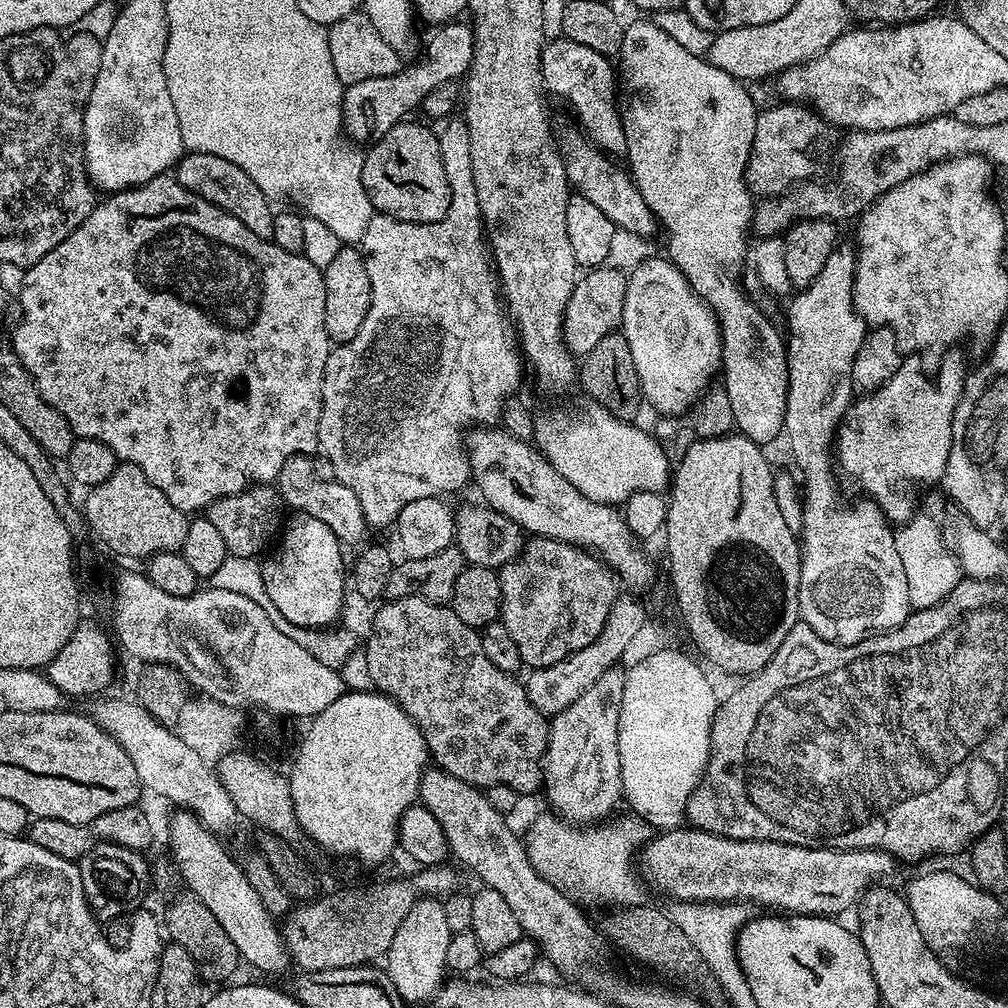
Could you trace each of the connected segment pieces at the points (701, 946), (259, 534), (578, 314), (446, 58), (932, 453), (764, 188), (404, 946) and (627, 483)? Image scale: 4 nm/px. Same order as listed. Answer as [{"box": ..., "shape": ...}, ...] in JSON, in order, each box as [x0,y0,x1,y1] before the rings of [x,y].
[{"box":[675,902,750,1000],"shape":[[[680,902],[675,908],[676,925],[681,928],[682,934],[686,934],[686,938],[690,938],[698,954],[702,954],[702,962],[706,962],[711,977],[716,978],[716,984],[724,991],[725,998],[740,1000],[750,997],[750,982],[744,980],[742,966],[736,961],[736,935],[750,919],[749,909],[740,902]]]},{"box":[206,484,286,560],"shape":[[[257,484],[245,488],[236,496],[227,496],[211,504],[206,509],[206,519],[214,522],[214,527],[221,532],[229,557],[250,560],[259,557],[259,552],[272,539],[277,539],[282,528],[280,515],[283,512],[286,512],[286,505],[280,499],[279,491],[267,484]]]},{"box":[563,266,627,358],"shape":[[[601,266],[588,271],[579,277],[570,294],[570,302],[566,302],[566,314],[563,320],[564,344],[573,355],[582,358],[602,338],[617,331],[622,318],[622,302],[626,302],[627,275],[613,266]]]},{"box":[344,22,476,146],"shape":[[[449,22],[435,29],[436,37],[428,44],[428,53],[418,64],[401,67],[400,71],[386,78],[366,78],[347,85],[344,90],[344,126],[349,141],[368,146],[381,140],[396,124],[401,123],[412,111],[423,105],[424,99],[438,86],[467,77],[474,58],[476,39],[472,36],[471,23]]]},{"box":[834,350,965,526],"shape":[[[948,350],[943,353],[944,361],[931,380],[924,373],[924,364],[919,355],[908,354],[900,361],[898,374],[890,378],[875,391],[853,399],[848,405],[840,426],[834,437],[834,460],[858,487],[867,499],[873,500],[884,512],[884,517],[893,525],[899,526],[912,519],[916,508],[915,488],[919,484],[939,485],[944,479],[946,458],[950,458],[950,450],[954,433],[952,427],[958,424],[956,407],[965,399],[964,392],[964,356],[960,350]]]},{"box":[744,102,834,198],"shape":[[[780,102],[777,108],[768,106],[756,117],[754,126],[754,146],[748,155],[748,165],[744,179],[748,188],[756,198],[779,198],[789,190],[811,181],[824,168],[824,163],[834,156],[834,129],[827,120],[823,120],[811,107],[795,102]]]},{"box":[384,897,452,1004],"shape":[[[421,897],[398,926],[384,957],[384,970],[406,1004],[429,1003],[443,987],[446,978],[446,953],[452,931],[447,923],[443,901]]]},{"box":[534,401,671,505],"shape":[[[587,401],[578,414],[566,414],[562,418],[537,419],[534,426],[534,442],[556,470],[579,493],[599,504],[623,505],[634,493],[663,493],[670,484],[671,463],[665,448],[647,429],[642,430],[635,423],[620,420],[608,410],[593,401]]]}]

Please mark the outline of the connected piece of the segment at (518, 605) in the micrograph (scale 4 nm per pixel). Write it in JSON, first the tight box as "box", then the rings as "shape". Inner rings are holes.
{"box":[499,536,618,669],"shape":[[[545,536],[529,539],[523,552],[511,564],[499,569],[499,573],[502,586],[500,620],[518,645],[522,665],[529,669],[554,666],[554,662],[562,662],[562,658],[582,650],[582,646],[590,646],[590,642],[602,634],[602,626],[606,626],[606,618],[618,595],[617,577],[599,555],[579,548],[577,544],[567,544]]]}

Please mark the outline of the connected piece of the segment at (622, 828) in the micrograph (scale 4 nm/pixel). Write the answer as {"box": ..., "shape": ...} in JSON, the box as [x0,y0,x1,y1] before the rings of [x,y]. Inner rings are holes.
{"box":[526,814,654,906],"shape":[[[555,814],[547,815],[538,817],[529,826],[528,836],[526,835],[528,857],[534,870],[538,870],[538,874],[543,880],[550,882],[556,888],[563,888],[577,902],[589,900],[592,904],[631,906],[639,904],[645,899],[645,885],[634,867],[634,861],[637,859],[640,849],[652,839],[654,835],[652,825],[635,814],[617,815],[615,818],[608,818],[591,826],[573,826]]]}

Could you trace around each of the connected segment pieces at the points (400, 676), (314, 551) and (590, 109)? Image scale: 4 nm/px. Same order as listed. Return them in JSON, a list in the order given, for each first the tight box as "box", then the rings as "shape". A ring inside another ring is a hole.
[{"box":[363,595,549,794],"shape":[[[423,595],[381,603],[363,652],[371,687],[406,710],[408,717],[420,727],[435,767],[481,790],[510,786],[519,794],[541,791],[549,717],[536,709],[528,697],[527,687],[521,681],[519,684],[513,673],[498,670],[498,666],[486,658],[479,631],[466,626],[451,607],[431,604]]]},{"box":[261,513,348,629],"shape":[[[293,513],[292,518],[285,521],[285,532],[279,541],[280,546],[261,563],[262,578],[266,587],[266,594],[278,612],[287,621],[299,628],[325,629],[335,625],[342,615],[342,607],[348,580],[346,577],[346,560],[342,558],[343,545],[332,530],[324,522],[313,515]]]},{"box":[540,39,626,158],"shape":[[[549,39],[540,56],[540,78],[549,93],[552,91],[558,99],[565,100],[572,107],[585,134],[596,143],[599,151],[612,158],[625,155],[626,134],[622,108],[618,103],[618,72],[609,57],[573,40]]]}]

